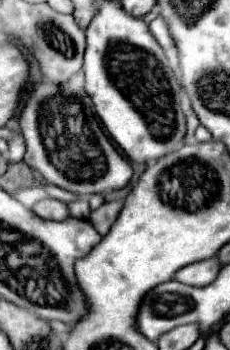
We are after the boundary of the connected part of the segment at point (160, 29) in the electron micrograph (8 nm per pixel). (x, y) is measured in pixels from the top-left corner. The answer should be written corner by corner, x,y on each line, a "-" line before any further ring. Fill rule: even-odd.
158,17
158,19
154,19
154,21
150,23
150,31
152,31
152,35
156,37
156,41
158,41
162,47
172,47
172,37
170,37
168,27
166,27
166,23
164,23
162,17

